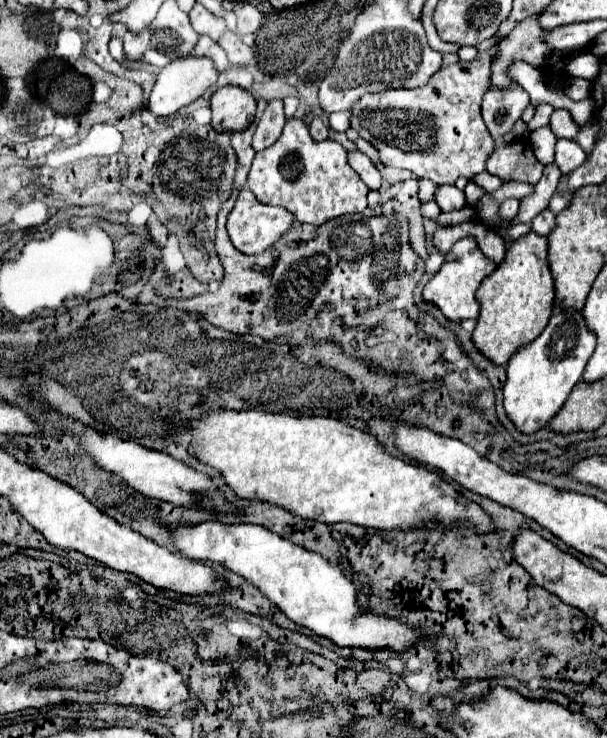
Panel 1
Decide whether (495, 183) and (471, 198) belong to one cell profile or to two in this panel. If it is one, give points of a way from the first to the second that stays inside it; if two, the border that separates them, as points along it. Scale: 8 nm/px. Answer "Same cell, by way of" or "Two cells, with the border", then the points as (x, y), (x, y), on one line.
Two cells, with the border (472, 179), (472, 182), (475, 182), (476, 184), (478, 184), (480, 188), (483, 188), (485, 190), (485, 193)

